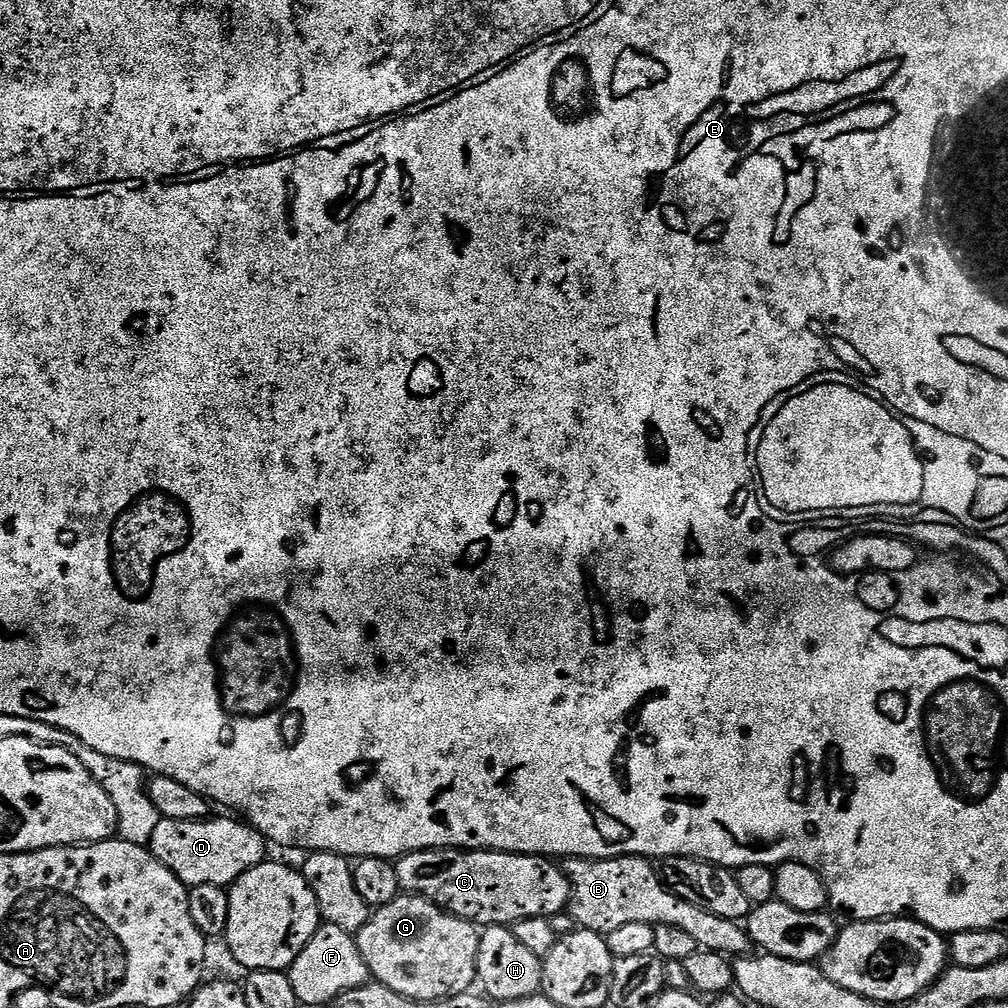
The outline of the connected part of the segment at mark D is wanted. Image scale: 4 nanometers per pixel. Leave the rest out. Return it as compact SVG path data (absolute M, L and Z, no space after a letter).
M161 818L154 830L154 838L150 845L152 856L158 858L158 862L162 862L162 866L169 868L188 888L206 886L207 884L231 886L237 878L246 874L246 870L265 863L264 847L266 847L266 841L257 828L240 818L232 818L236 820L212 819L166 820Z

